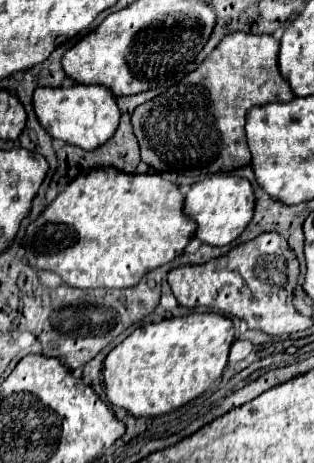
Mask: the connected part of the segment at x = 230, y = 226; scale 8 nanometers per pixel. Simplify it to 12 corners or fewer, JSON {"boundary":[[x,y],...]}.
{"boundary":[[214,175],[190,187],[184,213],[202,243],[224,247],[252,223],[252,183]]}

